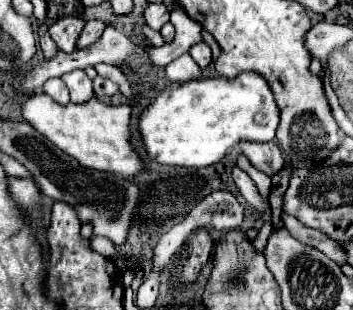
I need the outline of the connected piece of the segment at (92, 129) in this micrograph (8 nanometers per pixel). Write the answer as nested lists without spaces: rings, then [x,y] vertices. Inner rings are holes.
[[[35,94],[23,104],[25,120],[45,138],[49,138],[59,150],[73,156],[85,168],[117,174],[127,180],[135,178],[147,168],[147,162],[143,162],[131,146],[131,112],[133,110],[129,104],[113,106],[101,102],[99,98],[93,98],[81,106],[73,102],[63,106],[47,94]]]

